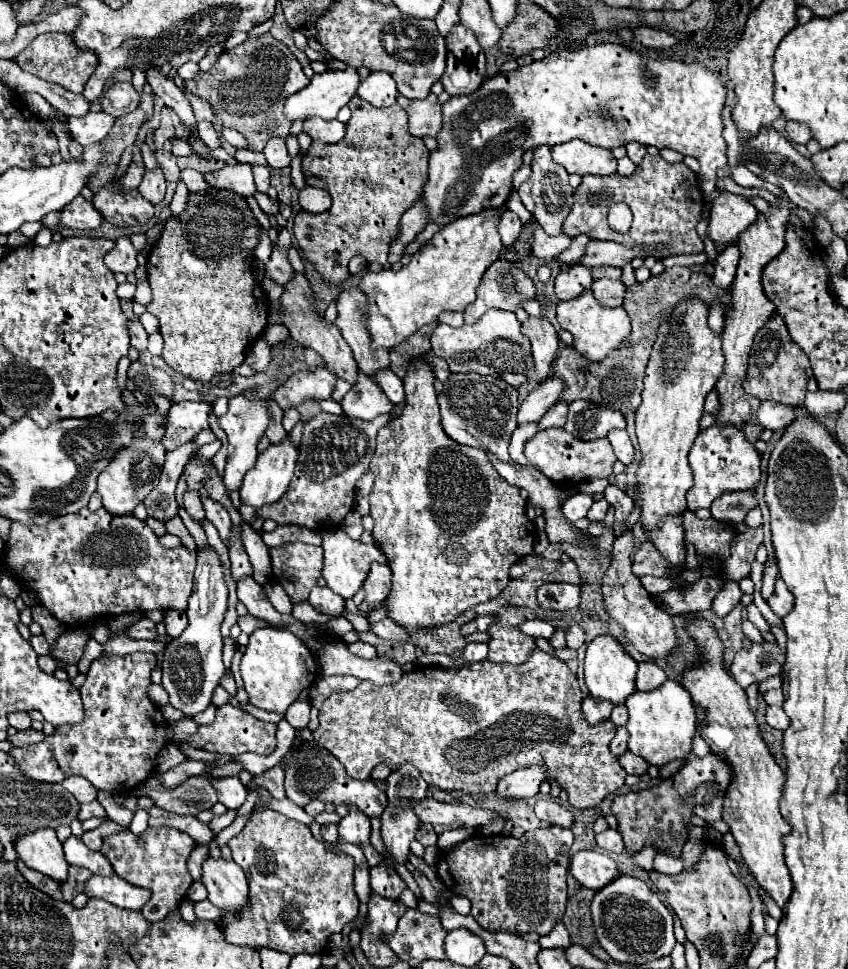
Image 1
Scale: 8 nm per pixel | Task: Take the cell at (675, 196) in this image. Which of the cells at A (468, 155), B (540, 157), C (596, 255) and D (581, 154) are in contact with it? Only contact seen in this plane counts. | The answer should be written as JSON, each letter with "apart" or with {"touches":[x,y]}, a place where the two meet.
{"A":{"touches":[700,188]},"B":{"touches":[569,211]},"C":{"touches":[623,245]},"D":{"touches":[599,175]}}

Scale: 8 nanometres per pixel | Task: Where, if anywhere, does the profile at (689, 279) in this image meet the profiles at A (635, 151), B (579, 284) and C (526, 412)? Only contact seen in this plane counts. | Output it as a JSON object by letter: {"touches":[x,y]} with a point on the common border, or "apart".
{"A":"apart","B":"apart","C":{"touches":[564,386]}}

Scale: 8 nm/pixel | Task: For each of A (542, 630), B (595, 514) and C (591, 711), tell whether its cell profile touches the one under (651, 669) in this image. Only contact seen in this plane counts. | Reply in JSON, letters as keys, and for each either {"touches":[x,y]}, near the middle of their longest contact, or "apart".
{"A":"apart","B":"apart","C":"apart"}

